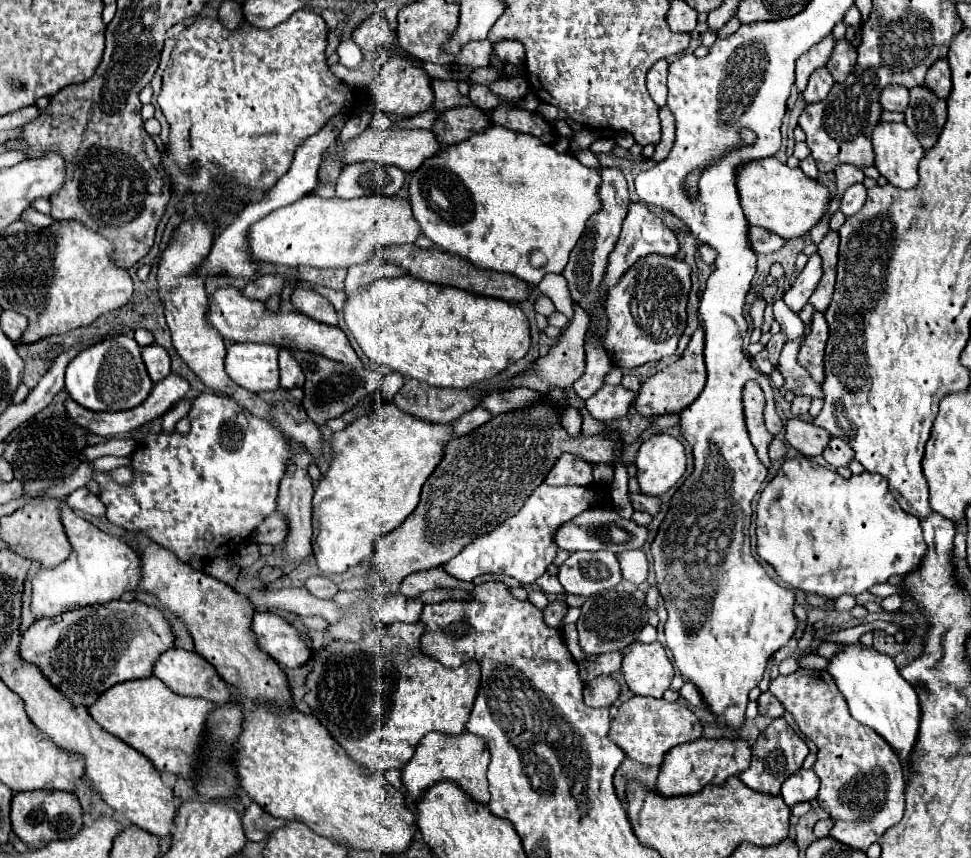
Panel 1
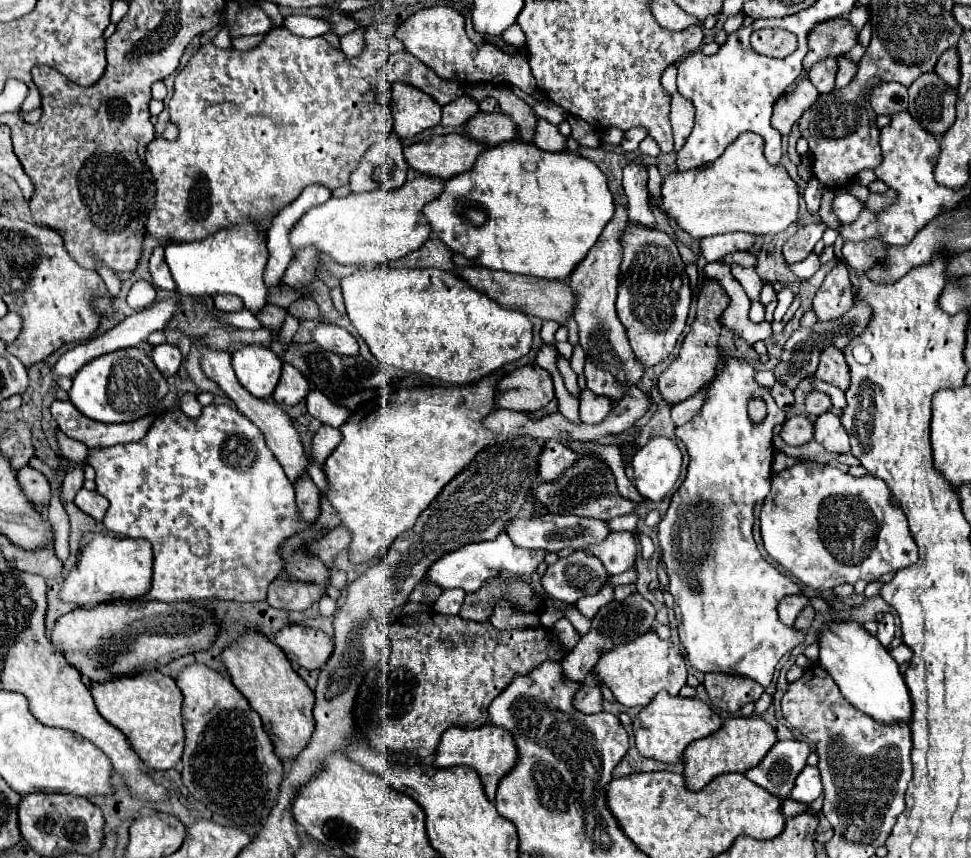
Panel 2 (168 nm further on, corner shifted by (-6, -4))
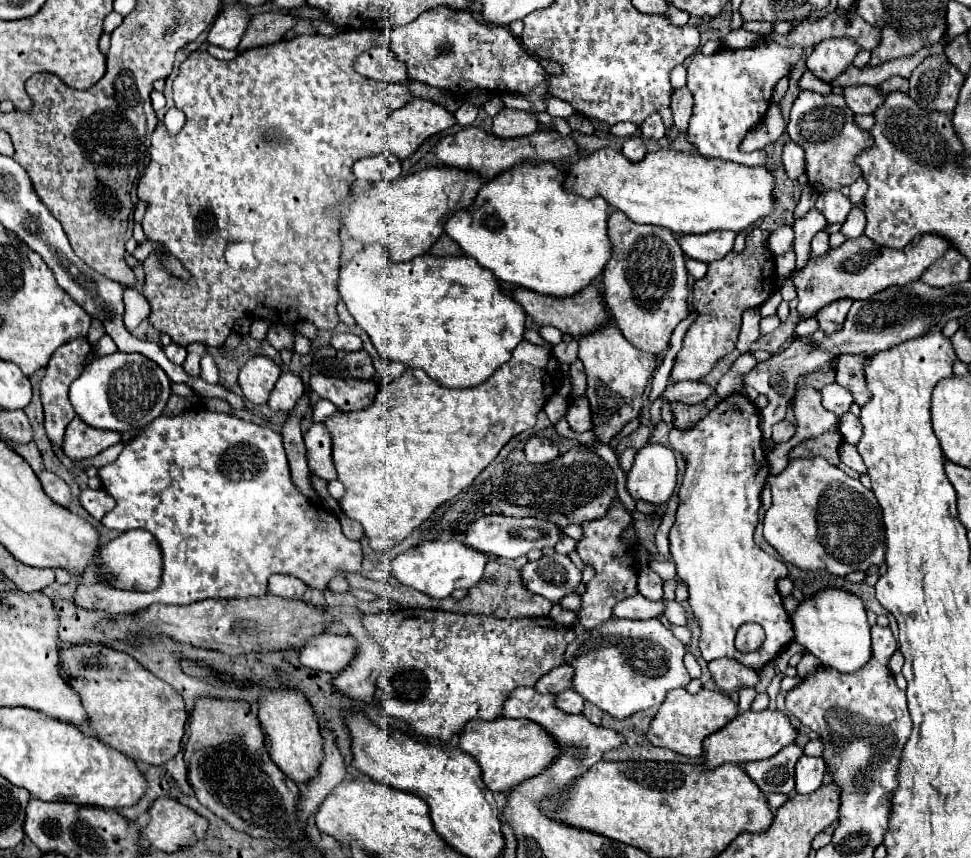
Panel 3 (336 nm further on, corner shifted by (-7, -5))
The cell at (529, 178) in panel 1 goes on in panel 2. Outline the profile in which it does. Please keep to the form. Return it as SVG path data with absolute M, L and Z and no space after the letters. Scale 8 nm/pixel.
M514 139L484 151L476 161L474 171L444 181L442 195L428 203L422 213L438 239L480 267L564 281L586 257L606 223L612 219L614 201L606 175L592 161L564 151L548 153L532 143Z

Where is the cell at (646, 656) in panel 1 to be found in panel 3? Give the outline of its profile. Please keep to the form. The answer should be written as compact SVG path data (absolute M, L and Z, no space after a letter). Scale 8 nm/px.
M651 618L651 620L609 620L607 624L603 624L603 626L599 626L599 628L593 628L591 632L587 632L587 630L575 630L577 632L577 638L567 646L567 652L565 652L565 662L567 664L571 664L573 668L575 668L575 676L573 676L573 688L587 700L587 702L591 702L591 704L595 704L597 708L601 708L603 712L609 712L611 716L615 716L615 718L627 718L627 716L631 716L631 714L635 714L635 712L641 712L641 710L647 710L647 708L651 708L651 706L661 706L661 702L663 702L663 698L665 698L665 694L669 692L669 690L673 690L673 688L685 688L687 684L689 684L689 680L691 680L691 676L689 676L689 672L687 672L687 668L685 668L685 662L683 662L683 658L685 658L685 654L687 654L687 648L685 648L685 644L683 642L679 642L659 620L655 620L655 618Z

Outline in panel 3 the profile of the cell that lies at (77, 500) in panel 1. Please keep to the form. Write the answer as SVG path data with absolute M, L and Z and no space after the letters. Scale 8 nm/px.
M89 488L81 490L79 502L95 520L101 520L115 506L113 504L115 500L105 490L89 490Z

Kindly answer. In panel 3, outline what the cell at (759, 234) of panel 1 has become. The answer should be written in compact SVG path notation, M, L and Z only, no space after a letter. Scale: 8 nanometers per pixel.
M707 232L699 236L679 236L679 246L687 258L701 262L715 262L727 256L735 242L735 232Z

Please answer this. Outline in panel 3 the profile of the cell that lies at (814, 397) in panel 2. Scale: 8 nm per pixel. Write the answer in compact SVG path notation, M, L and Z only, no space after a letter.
M829 384L829 386L823 386L821 390L821 404L825 410L841 416L845 412L849 412L849 406L851 406L851 394L845 390L845 388L839 388L839 384Z

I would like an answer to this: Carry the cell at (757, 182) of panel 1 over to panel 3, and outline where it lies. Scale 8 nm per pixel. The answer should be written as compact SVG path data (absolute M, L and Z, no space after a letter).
M601 148L595 154L579 160L567 170L567 190L579 192L583 198L595 194L603 196L613 208L625 212L631 220L639 224L655 224L669 228L675 234L705 234L713 230L733 230L743 232L753 228L759 220L775 212L775 178L763 168L751 168L737 162L725 162L717 158L703 158L697 152L675 152L675 150L655 150L645 156L639 164L631 164L621 152L613 148Z

